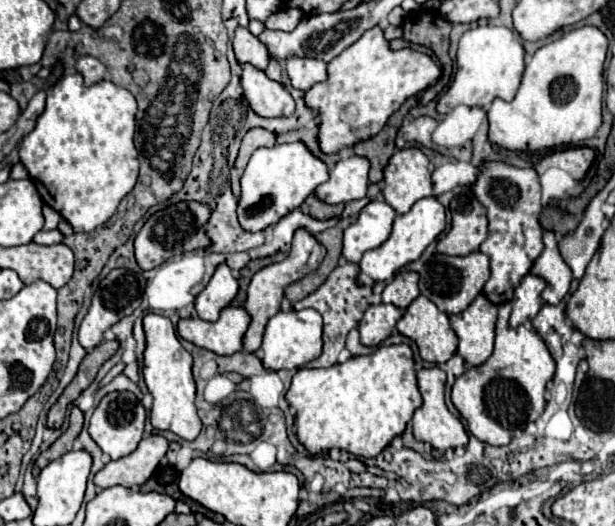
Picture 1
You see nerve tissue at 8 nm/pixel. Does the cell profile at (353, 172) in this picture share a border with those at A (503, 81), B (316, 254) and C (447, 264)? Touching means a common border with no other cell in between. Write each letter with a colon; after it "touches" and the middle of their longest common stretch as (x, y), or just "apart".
A: apart
B: apart
C: apart

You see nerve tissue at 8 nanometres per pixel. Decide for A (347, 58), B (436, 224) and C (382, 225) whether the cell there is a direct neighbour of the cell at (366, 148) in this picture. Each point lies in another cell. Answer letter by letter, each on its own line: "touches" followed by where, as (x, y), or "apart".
A: touches (367, 138)
B: apart
C: apart

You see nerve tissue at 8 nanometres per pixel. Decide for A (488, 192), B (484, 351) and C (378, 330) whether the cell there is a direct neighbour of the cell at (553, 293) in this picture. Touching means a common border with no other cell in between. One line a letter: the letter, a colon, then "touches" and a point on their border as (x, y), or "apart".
A: touches (540, 252)
B: apart
C: apart

